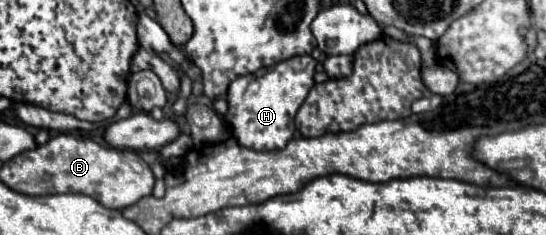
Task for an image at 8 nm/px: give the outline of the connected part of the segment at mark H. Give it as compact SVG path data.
M301 55L289 61L281 61L273 65L273 69L261 69L257 71L257 75L251 73L237 77L227 91L229 111L225 115L225 121L233 129L233 135L239 139L239 143L255 151L283 149L295 133L293 119L315 83L313 75L315 59L311 55Z

